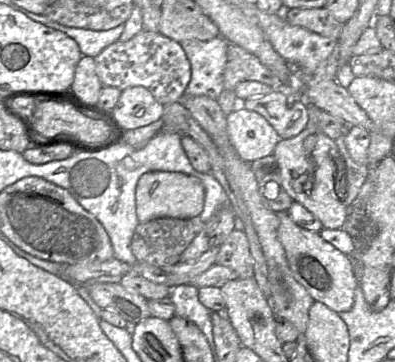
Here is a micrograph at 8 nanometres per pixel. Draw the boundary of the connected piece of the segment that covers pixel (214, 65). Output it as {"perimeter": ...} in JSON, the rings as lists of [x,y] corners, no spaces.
{"perimeter":[[[219,36],[208,41],[182,41],[191,64],[191,79],[185,96],[206,96],[216,100],[226,116],[234,110],[236,95],[224,88],[224,70],[230,44]]]}

